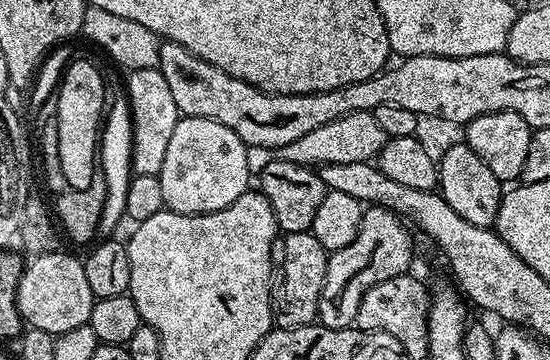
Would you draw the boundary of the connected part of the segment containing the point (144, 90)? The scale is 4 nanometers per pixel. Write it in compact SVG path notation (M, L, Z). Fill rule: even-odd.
M130 69L126 83L127 100L133 132L132 172L136 175L158 176L163 167L163 158L167 156L167 146L171 134L175 131L175 123L182 115L175 107L175 98L167 88L167 79L163 79L161 70Z

